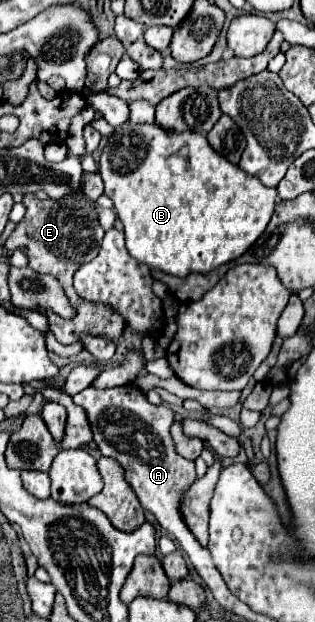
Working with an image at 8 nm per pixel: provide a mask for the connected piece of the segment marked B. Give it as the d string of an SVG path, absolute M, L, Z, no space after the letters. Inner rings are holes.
M121 124L103 148L99 174L103 174L105 194L113 200L117 218L125 228L129 254L139 264L171 276L189 276L191 272L207 274L243 256L265 232L277 204L275 188L263 186L259 178L245 174L239 166L219 156L205 136L195 132L169 132L157 124Z

